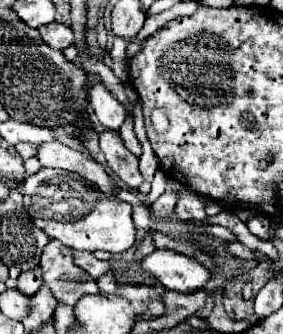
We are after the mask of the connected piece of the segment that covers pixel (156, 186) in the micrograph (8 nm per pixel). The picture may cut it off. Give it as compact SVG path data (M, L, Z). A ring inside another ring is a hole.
M158 168L153 181L151 182L151 190L146 197L147 202L154 202L156 201L160 195L164 192L165 185L167 183L167 176L164 174L161 168ZM166 178L166 179L165 179Z

